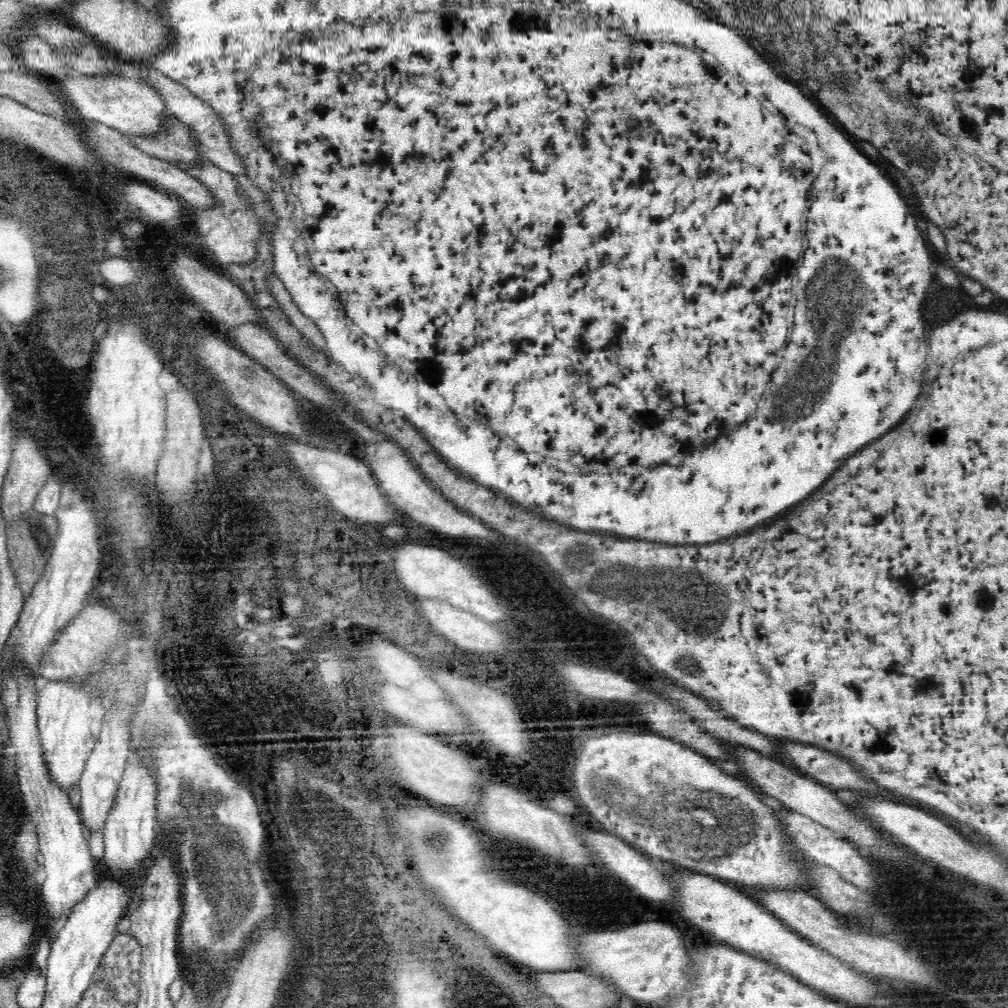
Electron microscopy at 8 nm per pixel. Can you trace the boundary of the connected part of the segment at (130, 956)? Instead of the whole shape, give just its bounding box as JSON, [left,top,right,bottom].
[102,934,142,1006]

